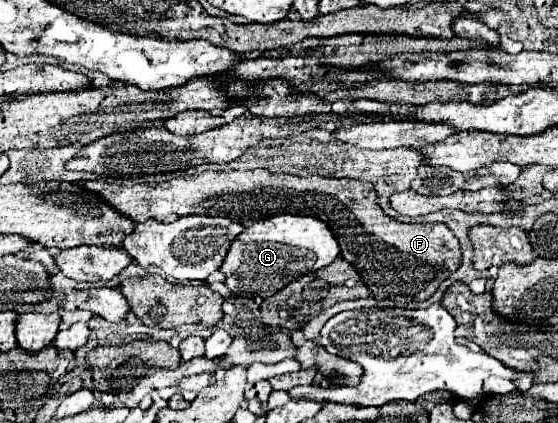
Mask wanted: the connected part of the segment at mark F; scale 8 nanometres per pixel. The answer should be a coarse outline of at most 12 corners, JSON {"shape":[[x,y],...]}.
{"shape":[[259,168],[81,182],[135,222],[321,218],[371,296],[427,300],[461,264],[445,224],[373,184]]}

